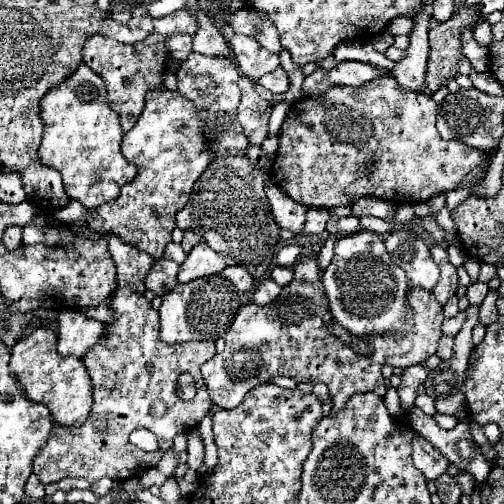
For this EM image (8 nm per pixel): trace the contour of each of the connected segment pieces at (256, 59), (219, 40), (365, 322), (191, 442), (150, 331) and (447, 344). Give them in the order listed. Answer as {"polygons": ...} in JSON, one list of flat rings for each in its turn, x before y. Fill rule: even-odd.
{"polygons":[[[234,34,230,40,230,46,238,56,235,59,242,73,255,81,280,65,279,55,272,54,260,44,256,44,254,38]],[[188,4,186,10,196,18,196,24,198,24,198,30,192,36,192,40,194,40,194,52,210,54,210,56,228,56,230,54,228,42,218,32,218,28,214,26,212,18,206,12,202,12,198,8,198,4]],[[362,230,340,238,334,258,322,276,328,306,334,320,352,336,408,336,414,326,412,308,408,306,408,278,384,248,382,236]],[[188,432,188,468,198,470,204,458,204,444,196,432]],[[80,228,74,232,78,238,86,240,104,240,108,252,114,258,118,270,120,288,114,294,112,310,116,312,116,324,106,326,108,336,82,358,90,378,92,378,92,396,94,404,80,428,54,424,46,448,36,456,34,474,44,482,58,482,64,478,86,478,88,482,98,482,108,476,112,480,126,480,144,474,148,468,154,468,162,454,172,446,172,440,180,432,188,432,200,424,206,416,212,402,204,388,200,376,200,366,216,354,214,342,188,342,188,344,164,344,158,340,158,312,144,298,144,278,150,272,154,258,146,252,140,252,134,244,120,240,112,232,92,232,90,228],[188,372,196,380,194,400,178,398,178,376],[152,402,164,402,166,412,154,416,150,412],[148,428,158,436,158,452,144,452,130,444,128,436,138,430]],[[442,334,438,340,438,352,436,352,440,356,440,360,444,360,444,362,452,360,452,346,454,346,454,338]]]}

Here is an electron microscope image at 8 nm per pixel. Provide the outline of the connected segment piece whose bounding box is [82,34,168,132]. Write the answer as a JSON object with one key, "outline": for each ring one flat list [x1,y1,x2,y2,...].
{"outline":[[152,34,146,40,136,42,136,44,120,44,120,42,112,42,110,38,104,38,104,36,92,36,84,44,84,52,82,52,84,64,102,76,106,90,108,90,108,102,110,102,112,110,116,110,120,114,124,132,132,130,132,126,136,124,136,120,144,108,146,92,150,92,154,88,162,88,162,72,166,68,164,66,166,54,168,54,168,50,164,48,164,36,160,36,160,34]]}

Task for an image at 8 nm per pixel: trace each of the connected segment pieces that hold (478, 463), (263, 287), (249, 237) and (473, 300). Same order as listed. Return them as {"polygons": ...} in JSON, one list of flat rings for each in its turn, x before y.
{"polygons":[[[476,456,476,460,472,460,472,464,468,464,468,468,474,474,474,478,476,478,478,484,484,484,486,482,488,472,490,472,490,466,486,464,486,460,482,456]],[[264,280,252,294,252,302,260,304,260,306,266,306,270,304,278,294,282,292,282,286,278,286,274,280]],[[246,154,212,160,204,174,196,180,188,204,176,214,176,226,180,230,200,234,216,252,224,254,228,262,248,268,256,280,262,280,270,270,280,230,272,220,268,200,264,196,264,182,269,177,268,172,254,166]],[[474,282,468,286,468,292,466,292,466,298,470,300,470,304,482,304,484,296,488,292,488,284,482,284,482,282]]]}

